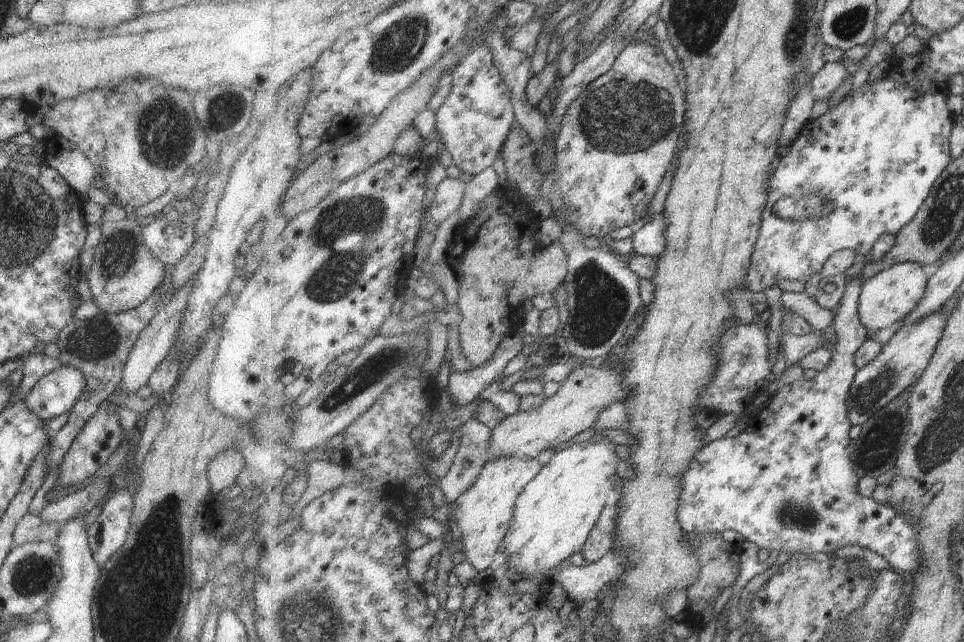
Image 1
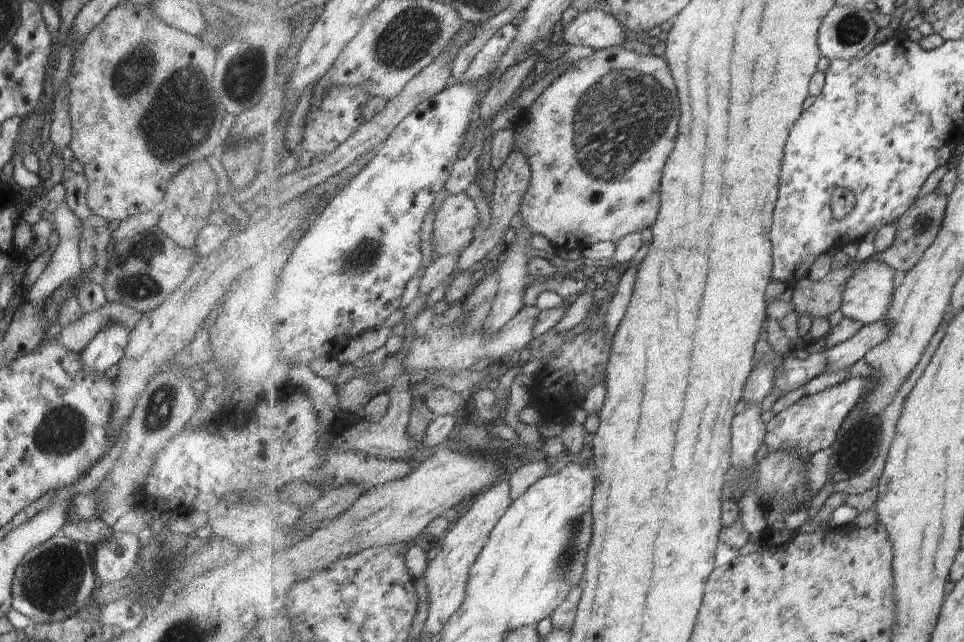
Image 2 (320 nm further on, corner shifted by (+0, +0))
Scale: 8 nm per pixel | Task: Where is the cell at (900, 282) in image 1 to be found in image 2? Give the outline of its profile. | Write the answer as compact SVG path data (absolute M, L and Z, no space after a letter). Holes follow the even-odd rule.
M875 253L862 261L858 271L846 282L840 310L843 316L864 322L867 325L882 321L891 306L895 288L895 269L885 261L877 261Z

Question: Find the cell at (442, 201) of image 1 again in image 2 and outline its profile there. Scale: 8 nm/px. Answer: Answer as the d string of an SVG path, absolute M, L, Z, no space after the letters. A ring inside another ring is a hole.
M459 193L447 196L437 210L431 233L431 248L437 258L449 256L449 254L461 255L473 242L473 239L479 233L475 229L475 226L479 225L479 212L477 210L475 202L467 194Z

